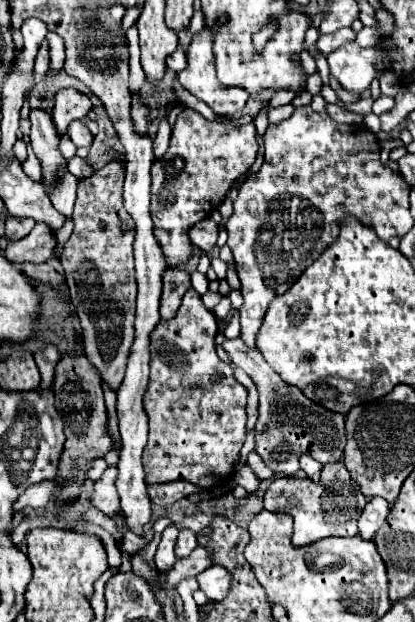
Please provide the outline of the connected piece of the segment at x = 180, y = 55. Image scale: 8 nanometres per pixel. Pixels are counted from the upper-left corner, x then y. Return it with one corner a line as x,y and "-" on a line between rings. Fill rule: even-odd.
181,47
167,57
167,67
171,71
175,71
175,73
179,73
181,69
185,69
185,63
187,63
187,59
185,59
185,51

